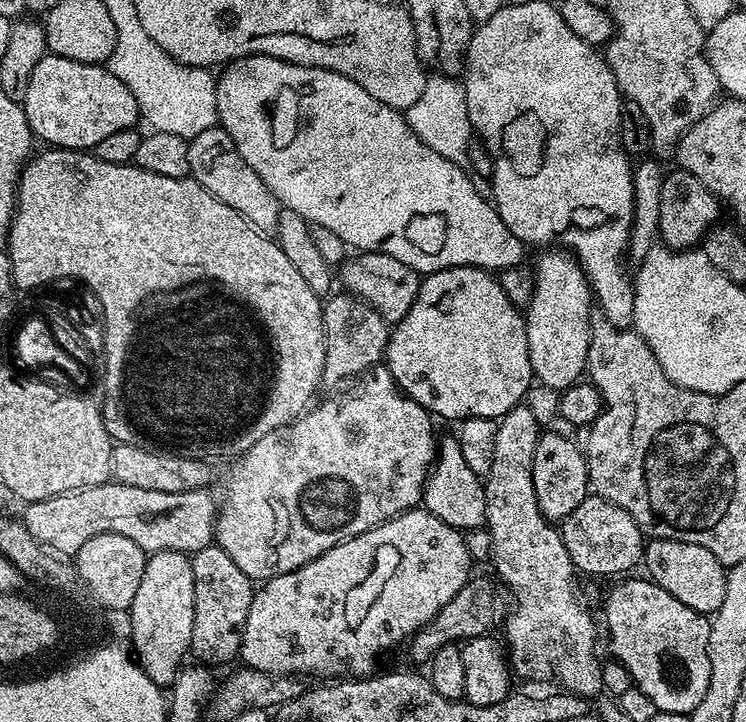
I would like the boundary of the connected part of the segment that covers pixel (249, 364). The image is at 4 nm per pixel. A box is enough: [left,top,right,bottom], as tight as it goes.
[6,147,324,462]

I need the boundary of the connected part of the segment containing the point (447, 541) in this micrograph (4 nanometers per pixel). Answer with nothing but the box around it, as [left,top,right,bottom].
[238,506,473,678]

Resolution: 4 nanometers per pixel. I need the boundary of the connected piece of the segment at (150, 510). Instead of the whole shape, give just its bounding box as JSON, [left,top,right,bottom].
[22,482,218,554]

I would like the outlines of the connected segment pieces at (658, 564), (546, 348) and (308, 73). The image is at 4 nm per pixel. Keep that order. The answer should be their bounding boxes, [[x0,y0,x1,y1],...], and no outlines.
[[642,539,726,614],[523,250,594,390],[216,56,526,274]]

